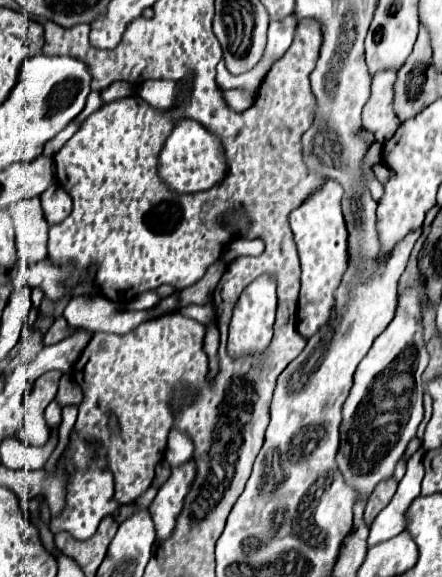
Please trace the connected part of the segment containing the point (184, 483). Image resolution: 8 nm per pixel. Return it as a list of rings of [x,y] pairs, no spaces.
[[[187,462],[173,468],[169,480],[161,486],[155,500],[151,502],[151,516],[157,528],[157,538],[167,538],[175,526],[175,518],[183,508],[183,498],[195,478],[195,464]]]

